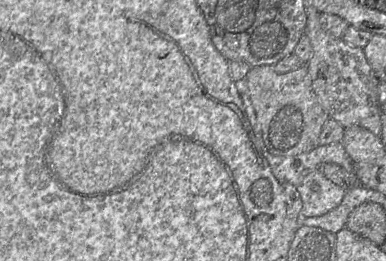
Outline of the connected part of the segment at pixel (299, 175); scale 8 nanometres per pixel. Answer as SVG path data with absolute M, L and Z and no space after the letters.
M341 142L317 146L313 150L291 157L275 156L267 150L263 150L263 155L268 162L275 178L280 182L291 183L302 200L300 214L303 218L321 216L336 208L342 201L346 190L327 179L320 171L324 163L334 163L348 172L354 172L354 162L347 155Z

